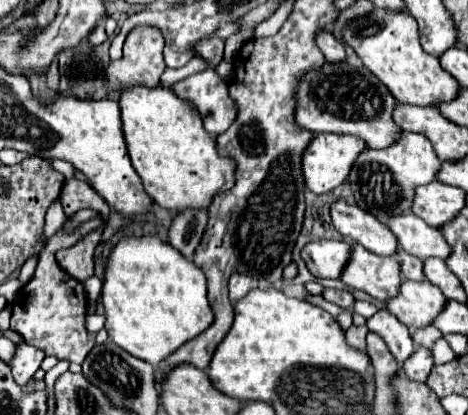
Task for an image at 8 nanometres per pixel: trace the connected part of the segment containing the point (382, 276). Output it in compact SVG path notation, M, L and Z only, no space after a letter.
M354 245L350 263L340 279L380 301L396 297L404 281L398 257L378 257L360 245Z

